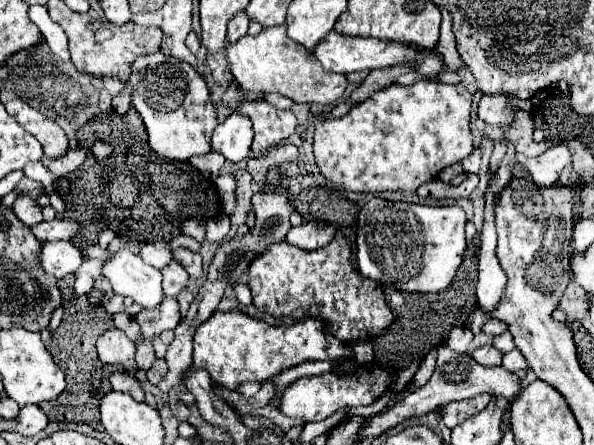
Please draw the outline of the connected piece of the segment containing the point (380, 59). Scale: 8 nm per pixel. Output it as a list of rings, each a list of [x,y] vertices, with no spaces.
[[[334,30],[320,40],[320,46],[316,46],[314,56],[322,62],[322,66],[330,72],[358,72],[358,70],[374,70],[374,68],[384,68],[384,66],[396,66],[402,62],[414,62],[416,72],[420,72],[424,78],[432,78],[442,70],[442,62],[432,54],[424,50],[414,50],[408,44],[398,44],[398,42],[386,42],[386,40],[376,40],[376,38],[352,38],[352,36],[342,36],[336,34]]]

